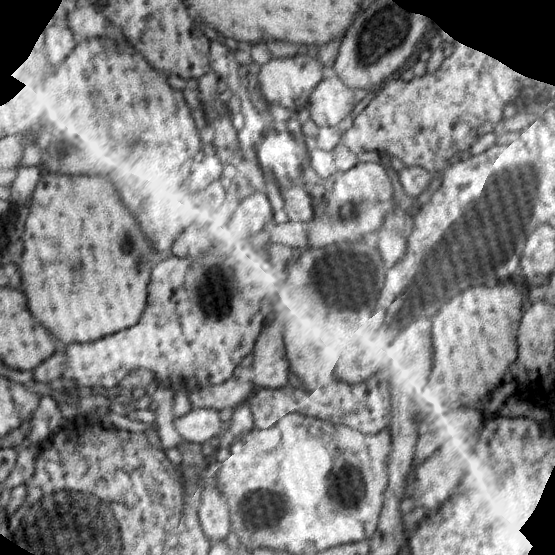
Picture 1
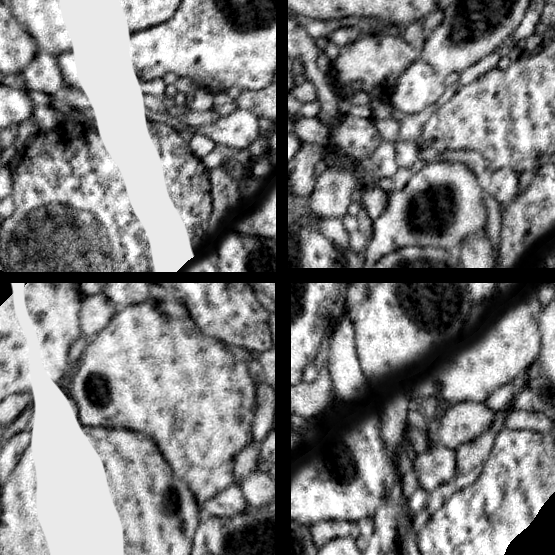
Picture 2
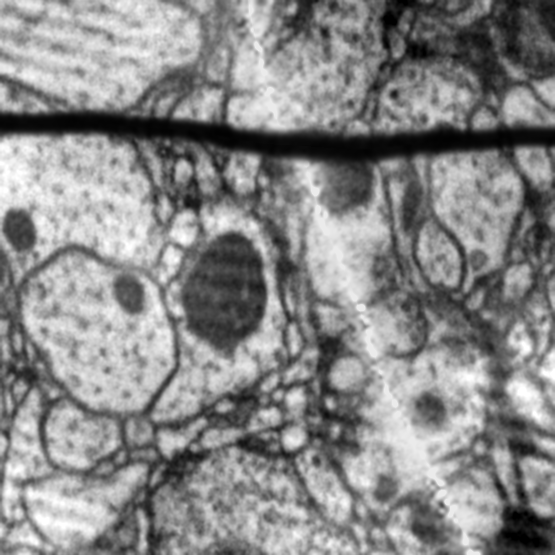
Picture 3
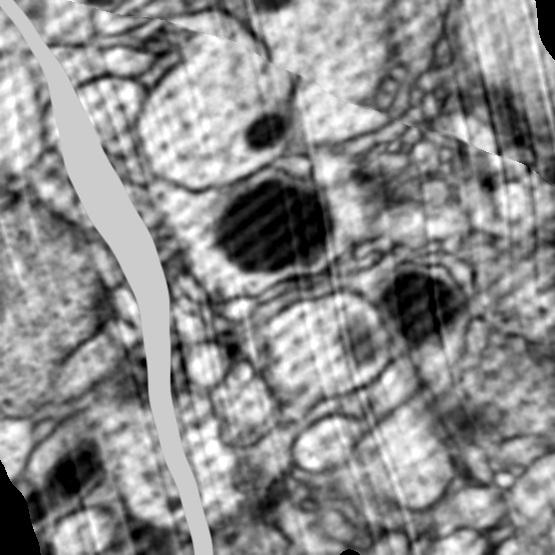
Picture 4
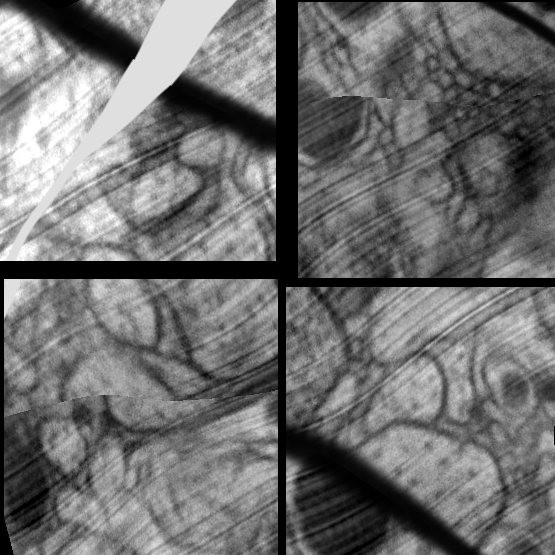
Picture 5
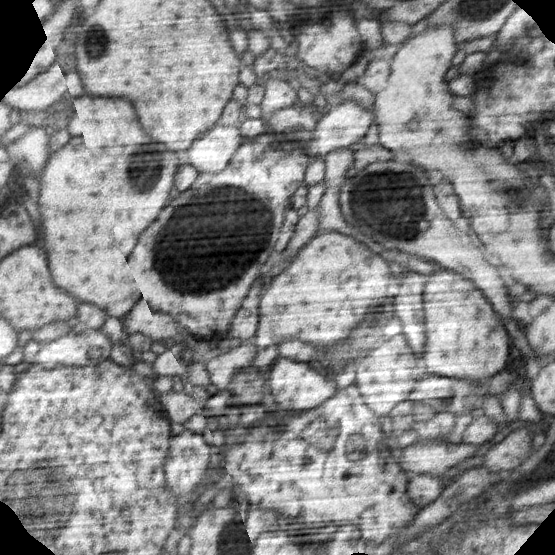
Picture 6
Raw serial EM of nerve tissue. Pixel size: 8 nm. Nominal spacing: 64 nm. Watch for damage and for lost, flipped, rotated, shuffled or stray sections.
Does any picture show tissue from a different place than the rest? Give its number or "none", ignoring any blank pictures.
none

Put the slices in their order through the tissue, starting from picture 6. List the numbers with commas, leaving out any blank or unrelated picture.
6, 5, 4, 3, 2, 1

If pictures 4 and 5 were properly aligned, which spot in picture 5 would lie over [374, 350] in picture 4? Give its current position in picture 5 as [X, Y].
[229, 365]

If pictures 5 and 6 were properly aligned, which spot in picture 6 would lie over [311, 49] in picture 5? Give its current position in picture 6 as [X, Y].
[311, 229]

